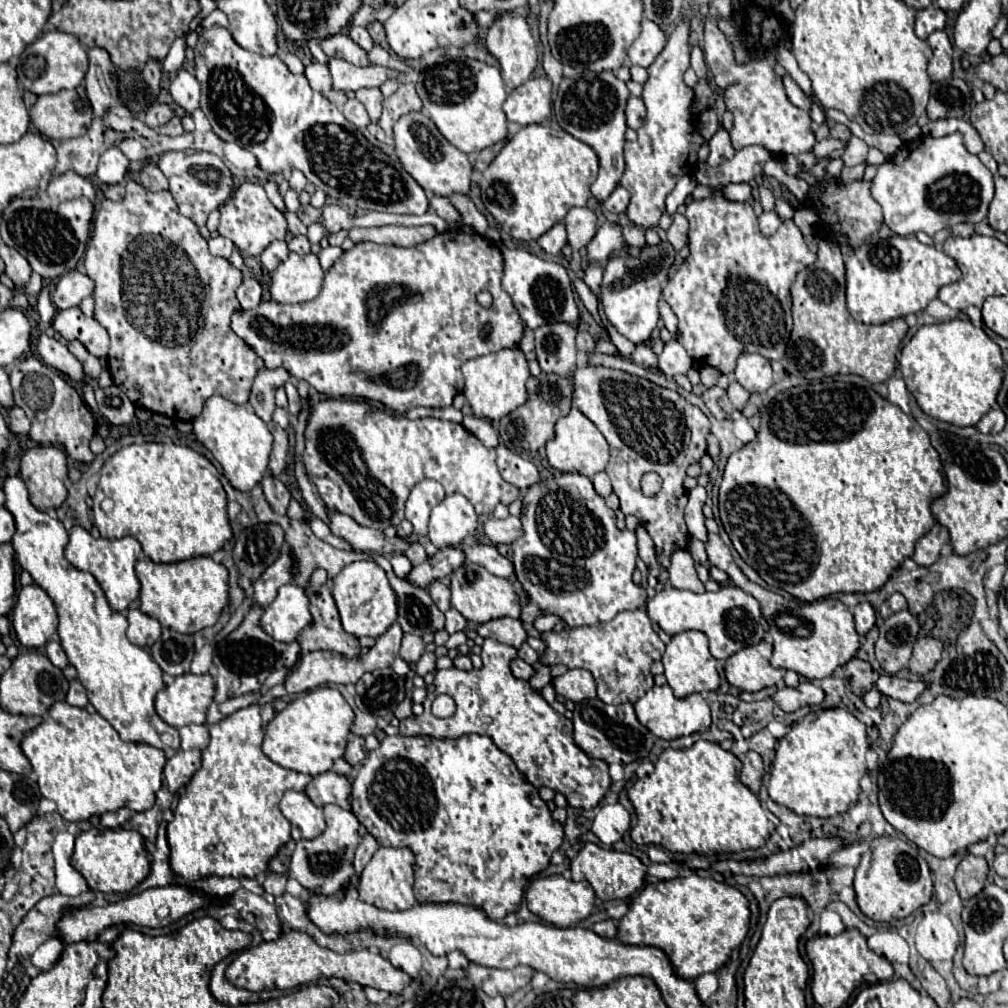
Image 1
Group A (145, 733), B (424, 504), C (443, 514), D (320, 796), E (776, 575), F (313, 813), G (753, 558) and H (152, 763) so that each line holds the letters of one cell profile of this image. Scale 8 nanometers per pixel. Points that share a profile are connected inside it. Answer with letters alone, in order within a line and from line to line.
A
B
C
D
E G
F
H

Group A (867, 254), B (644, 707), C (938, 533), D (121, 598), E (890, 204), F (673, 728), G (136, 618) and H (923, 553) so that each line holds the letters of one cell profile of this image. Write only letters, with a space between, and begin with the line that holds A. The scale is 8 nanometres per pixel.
A
B F
C H
D
E
G

